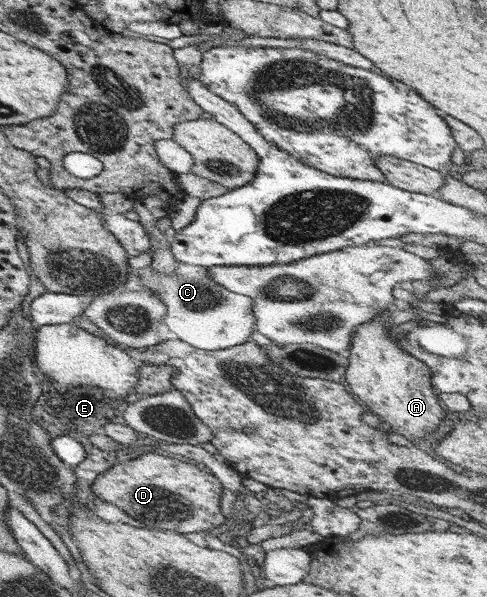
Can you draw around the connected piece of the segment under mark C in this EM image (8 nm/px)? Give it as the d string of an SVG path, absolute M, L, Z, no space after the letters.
M176 260L173 275L154 272L150 266L145 266L132 272L130 280L137 283L139 288L147 287L157 293L158 298L165 305L162 322L178 340L193 348L204 351L226 349L248 341L250 333L255 331L255 317L251 310L252 299L228 291L212 281L207 274L207 268Z

